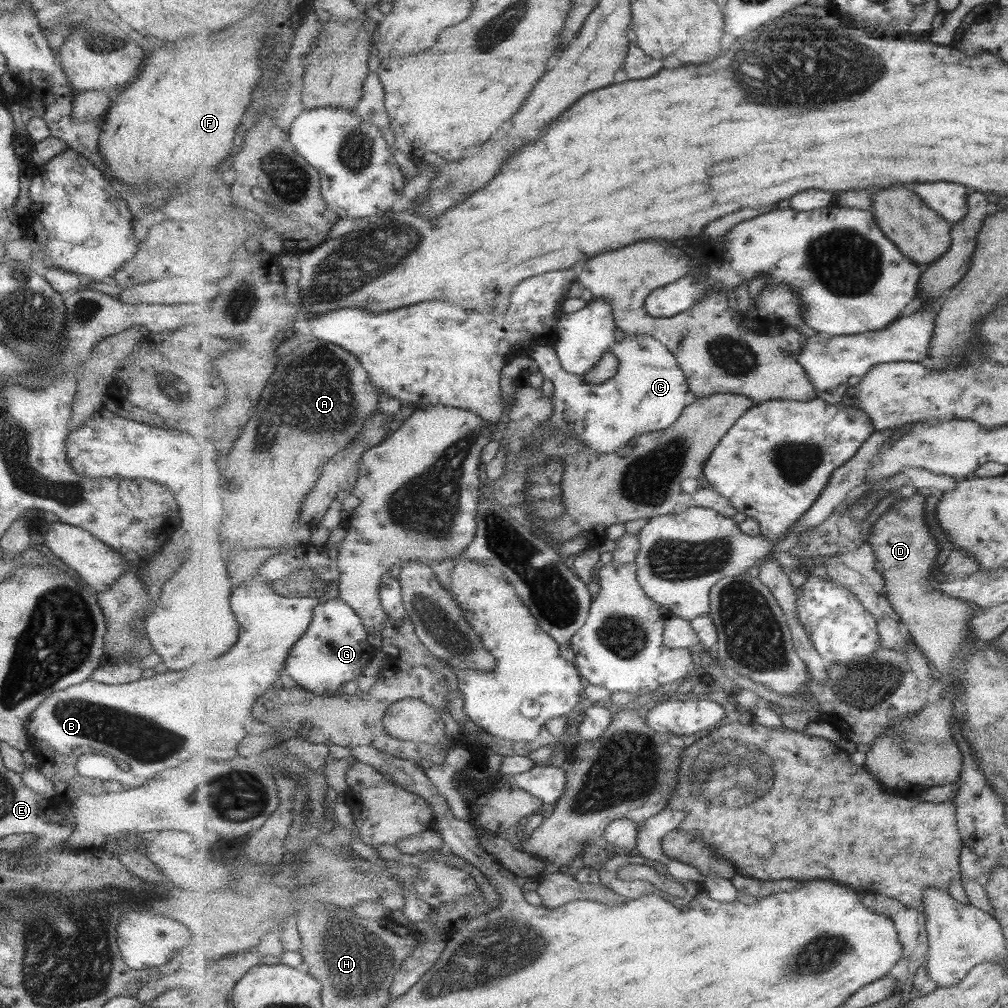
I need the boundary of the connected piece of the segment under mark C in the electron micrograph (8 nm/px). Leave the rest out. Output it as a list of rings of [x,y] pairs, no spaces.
[[[638,334],[637,336],[626,336],[622,343],[615,343],[609,351],[619,359],[619,368],[617,374],[603,384],[587,384],[584,377],[566,371],[558,358],[558,354],[553,346],[536,346],[532,349],[530,357],[536,360],[540,366],[540,372],[544,377],[551,380],[554,385],[552,403],[554,411],[548,426],[556,428],[563,432],[572,432],[578,436],[593,453],[611,454],[617,452],[626,446],[632,438],[645,434],[646,432],[655,432],[668,430],[680,419],[681,413],[687,407],[688,380],[680,367],[677,358],[661,341],[648,334]]]

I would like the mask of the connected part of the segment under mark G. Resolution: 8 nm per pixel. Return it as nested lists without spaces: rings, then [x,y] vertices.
[[[341,597],[317,606],[309,629],[296,642],[286,663],[285,672],[299,687],[317,695],[339,695],[339,688],[345,682],[351,682],[364,674],[365,667],[369,664],[367,662],[376,657],[378,648],[369,643],[369,630],[365,629],[365,624],[356,611]]]

